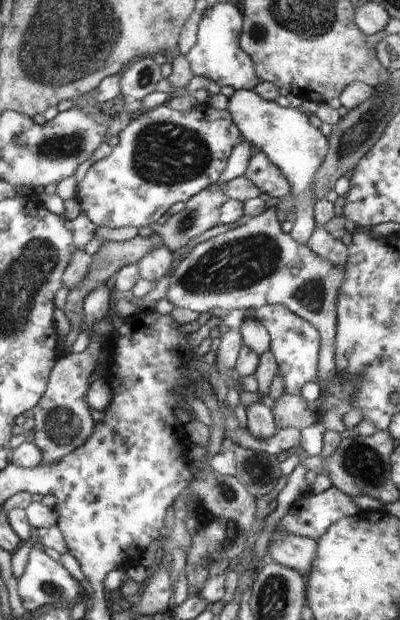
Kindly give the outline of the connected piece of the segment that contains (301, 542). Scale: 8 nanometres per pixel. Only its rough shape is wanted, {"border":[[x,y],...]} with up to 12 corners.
{"border":[[283,534],[269,548],[268,561],[309,576],[317,542]]}

